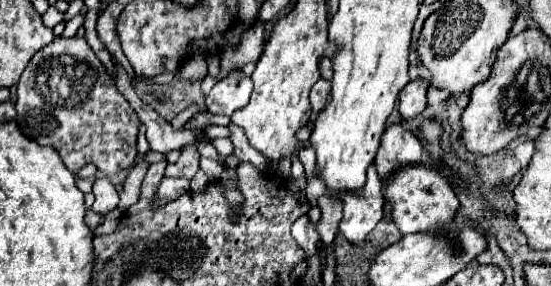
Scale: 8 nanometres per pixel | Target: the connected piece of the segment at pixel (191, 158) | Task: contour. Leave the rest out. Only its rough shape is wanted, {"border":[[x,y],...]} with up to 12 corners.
{"border":[[185,147],[177,163],[169,163],[167,177],[193,179],[199,171],[199,153]]}

